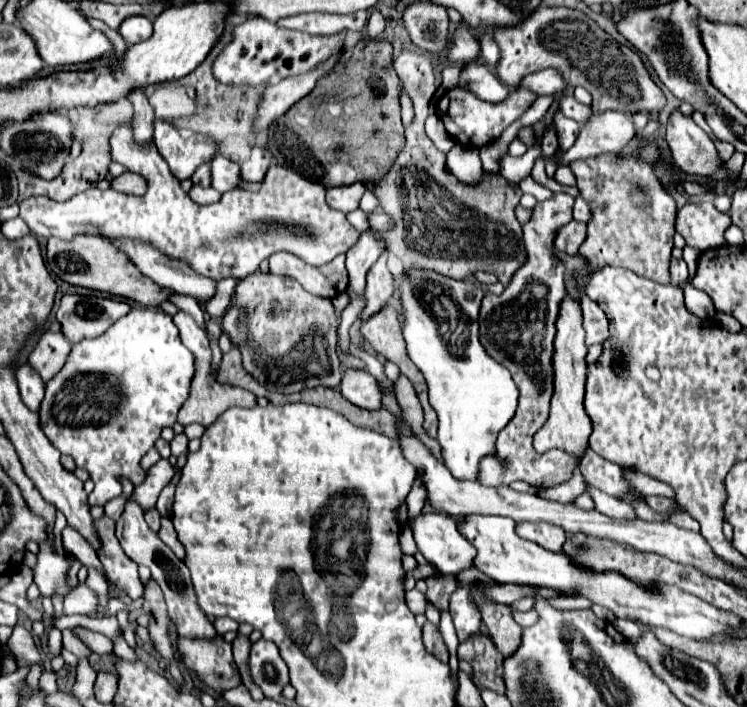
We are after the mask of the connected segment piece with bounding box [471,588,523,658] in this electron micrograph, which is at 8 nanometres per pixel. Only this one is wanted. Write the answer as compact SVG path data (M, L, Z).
M473 588L471 594L473 594L473 600L477 602L481 618L487 626L487 634L495 642L497 650L505 658L509 654L513 656L521 646L521 630L523 628L513 620L511 608L505 604L497 604L493 600L485 600L481 594L481 588Z

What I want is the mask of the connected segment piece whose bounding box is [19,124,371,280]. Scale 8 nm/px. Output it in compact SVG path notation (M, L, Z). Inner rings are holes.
M121 124L115 128L111 136L111 160L123 164L127 170L141 174L149 188L143 196L131 196L131 194L121 194L115 198L113 190L87 190L81 194L71 196L67 202L57 202L49 196L31 196L23 202L19 202L21 212L19 216L27 222L29 230L37 238L75 238L79 234L93 234L101 238L111 238L111 240L139 240L143 244L155 246L159 252L163 252L169 258L187 262L191 270L205 278L213 280L223 280L223 278L245 278L247 274L259 270L259 262L269 258L275 252L291 252L305 260L311 266L325 266L331 262L337 254L345 254L357 240L359 232L367 232L369 226L369 212L363 212L360 208L347 214L335 212L327 206L325 202L325 186L315 184L293 170L287 170L283 166L271 166L259 192L249 192L249 190L233 190L221 196L219 202L211 206L201 206L189 198L189 194L181 188L179 178L171 174L167 168L165 158L159 154L155 142L145 142L139 144L133 138L133 130L129 124Z

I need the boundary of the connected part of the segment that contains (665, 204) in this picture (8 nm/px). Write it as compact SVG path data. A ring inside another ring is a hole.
M641 142L639 148L627 156L619 152L605 152L569 164L577 178L581 198L587 200L591 208L587 238L577 252L587 264L591 264L591 270L619 266L659 284L671 282L669 258L673 250L673 222L677 214L677 202L667 194L665 184L655 174L655 168L661 164L665 166L665 152L653 142ZM635 186L643 186L645 192L651 194L651 210L637 210L631 204L629 196Z

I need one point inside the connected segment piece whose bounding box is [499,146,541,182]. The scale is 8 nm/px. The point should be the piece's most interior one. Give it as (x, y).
(513, 169)

